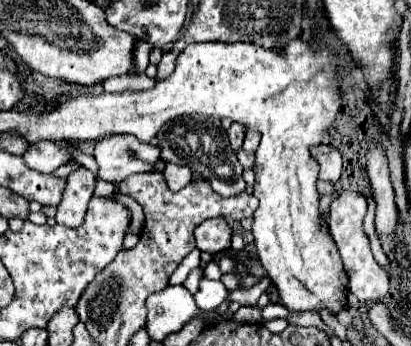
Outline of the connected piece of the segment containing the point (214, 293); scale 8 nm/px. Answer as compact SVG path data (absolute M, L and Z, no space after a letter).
M202 278L194 300L196 300L200 310L208 312L208 310L216 310L226 300L226 296L228 296L228 290L224 288L224 284L220 280L214 282L214 280Z

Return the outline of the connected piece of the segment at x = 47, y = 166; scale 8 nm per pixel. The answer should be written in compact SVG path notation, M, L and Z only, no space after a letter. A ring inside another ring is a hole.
M54 142L32 144L24 154L24 162L40 172L54 172L56 168L60 168L70 160L72 160L72 154Z

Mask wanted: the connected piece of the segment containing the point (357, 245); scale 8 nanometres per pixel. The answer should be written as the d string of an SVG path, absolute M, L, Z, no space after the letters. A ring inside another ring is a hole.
M342 192L332 204L328 212L328 230L332 240L338 246L338 252L344 260L344 266L350 272L350 292L360 300L360 302L378 302L388 294L388 276L386 272L376 264L368 236L362 230L362 220L366 216L366 198L358 192Z

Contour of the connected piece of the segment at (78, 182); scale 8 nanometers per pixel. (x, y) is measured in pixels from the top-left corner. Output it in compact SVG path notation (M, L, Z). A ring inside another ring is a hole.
M80 168L68 176L66 190L56 214L58 224L64 224L68 228L78 228L84 222L88 202L94 194L94 182L96 174L92 174L86 168Z

